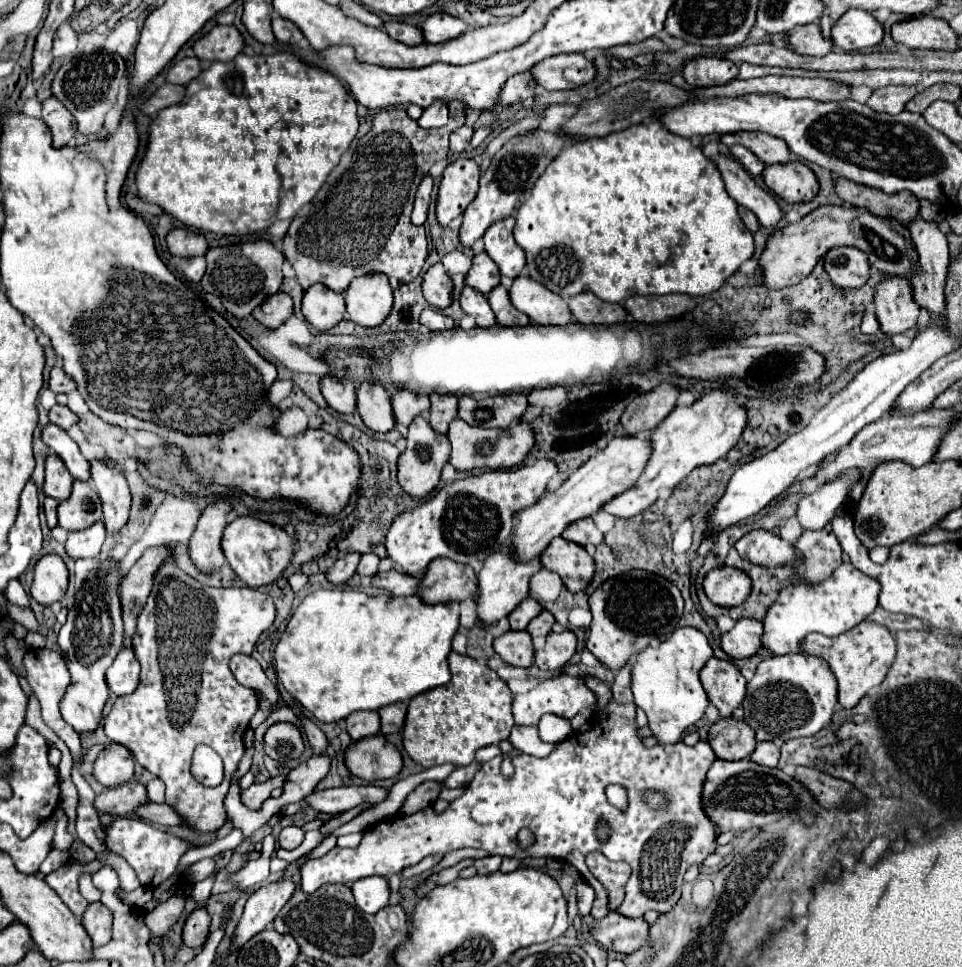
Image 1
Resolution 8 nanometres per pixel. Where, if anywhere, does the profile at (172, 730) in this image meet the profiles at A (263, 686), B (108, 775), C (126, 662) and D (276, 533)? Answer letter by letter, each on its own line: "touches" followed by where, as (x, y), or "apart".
A: touches (236, 678)
B: touches (126, 747)
C: touches (139, 672)
D: touches (250, 587)

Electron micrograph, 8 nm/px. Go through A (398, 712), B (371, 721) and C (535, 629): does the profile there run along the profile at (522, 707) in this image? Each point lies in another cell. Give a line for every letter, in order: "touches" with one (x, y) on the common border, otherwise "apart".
A: apart
B: apart
C: apart

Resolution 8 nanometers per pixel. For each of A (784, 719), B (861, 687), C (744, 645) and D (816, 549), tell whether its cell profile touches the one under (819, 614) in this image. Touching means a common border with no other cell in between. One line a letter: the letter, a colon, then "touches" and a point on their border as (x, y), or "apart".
A: touches (789, 653)
B: touches (828, 635)
C: touches (762, 634)
D: touches (828, 576)

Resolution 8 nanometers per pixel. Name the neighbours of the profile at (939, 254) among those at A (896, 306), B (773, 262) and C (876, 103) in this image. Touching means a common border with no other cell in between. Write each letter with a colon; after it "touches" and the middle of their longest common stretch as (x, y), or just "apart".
A: touches (912, 293)
B: touches (914, 249)
C: apart

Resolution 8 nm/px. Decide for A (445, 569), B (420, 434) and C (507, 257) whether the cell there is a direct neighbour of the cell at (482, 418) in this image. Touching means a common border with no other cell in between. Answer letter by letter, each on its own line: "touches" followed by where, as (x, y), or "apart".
A: apart
B: apart
C: apart

